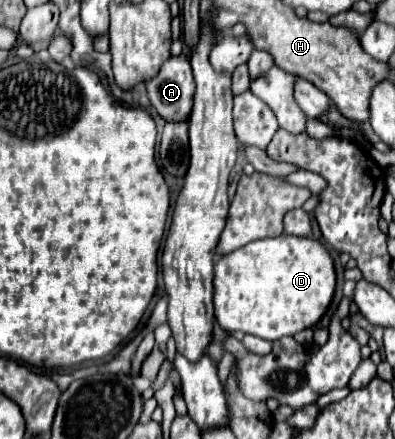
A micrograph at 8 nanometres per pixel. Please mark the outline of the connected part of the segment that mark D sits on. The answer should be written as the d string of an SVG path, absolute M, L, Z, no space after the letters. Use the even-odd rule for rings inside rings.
M280 235L248 243L214 265L214 307L222 329L242 331L266 341L314 327L328 311L336 291L330 251L312 237Z

